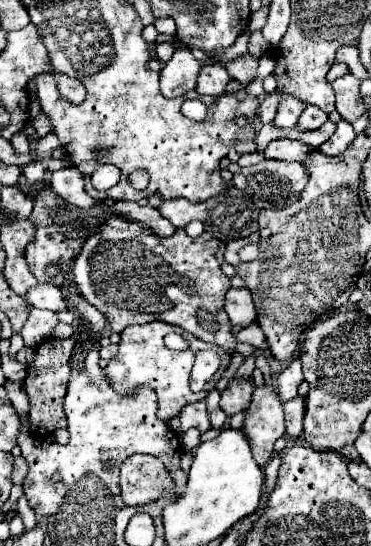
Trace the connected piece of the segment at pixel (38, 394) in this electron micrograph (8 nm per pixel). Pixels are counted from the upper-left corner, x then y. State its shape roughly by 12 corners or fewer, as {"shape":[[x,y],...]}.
{"shape":[[48,338],[24,378],[30,432],[66,428],[76,338]]}

